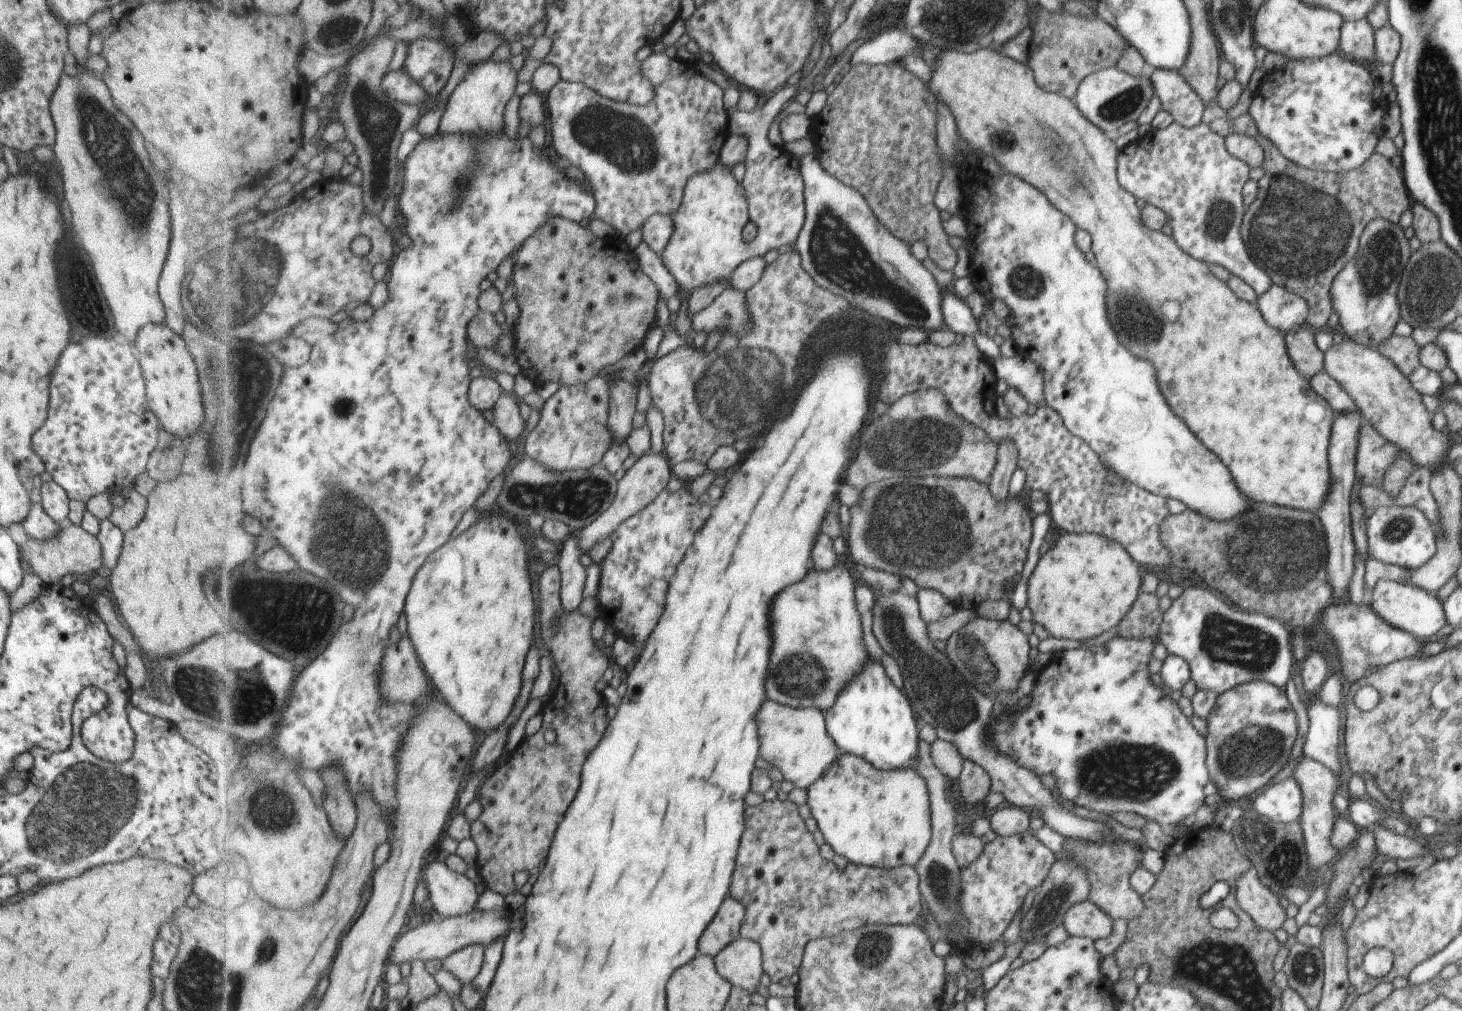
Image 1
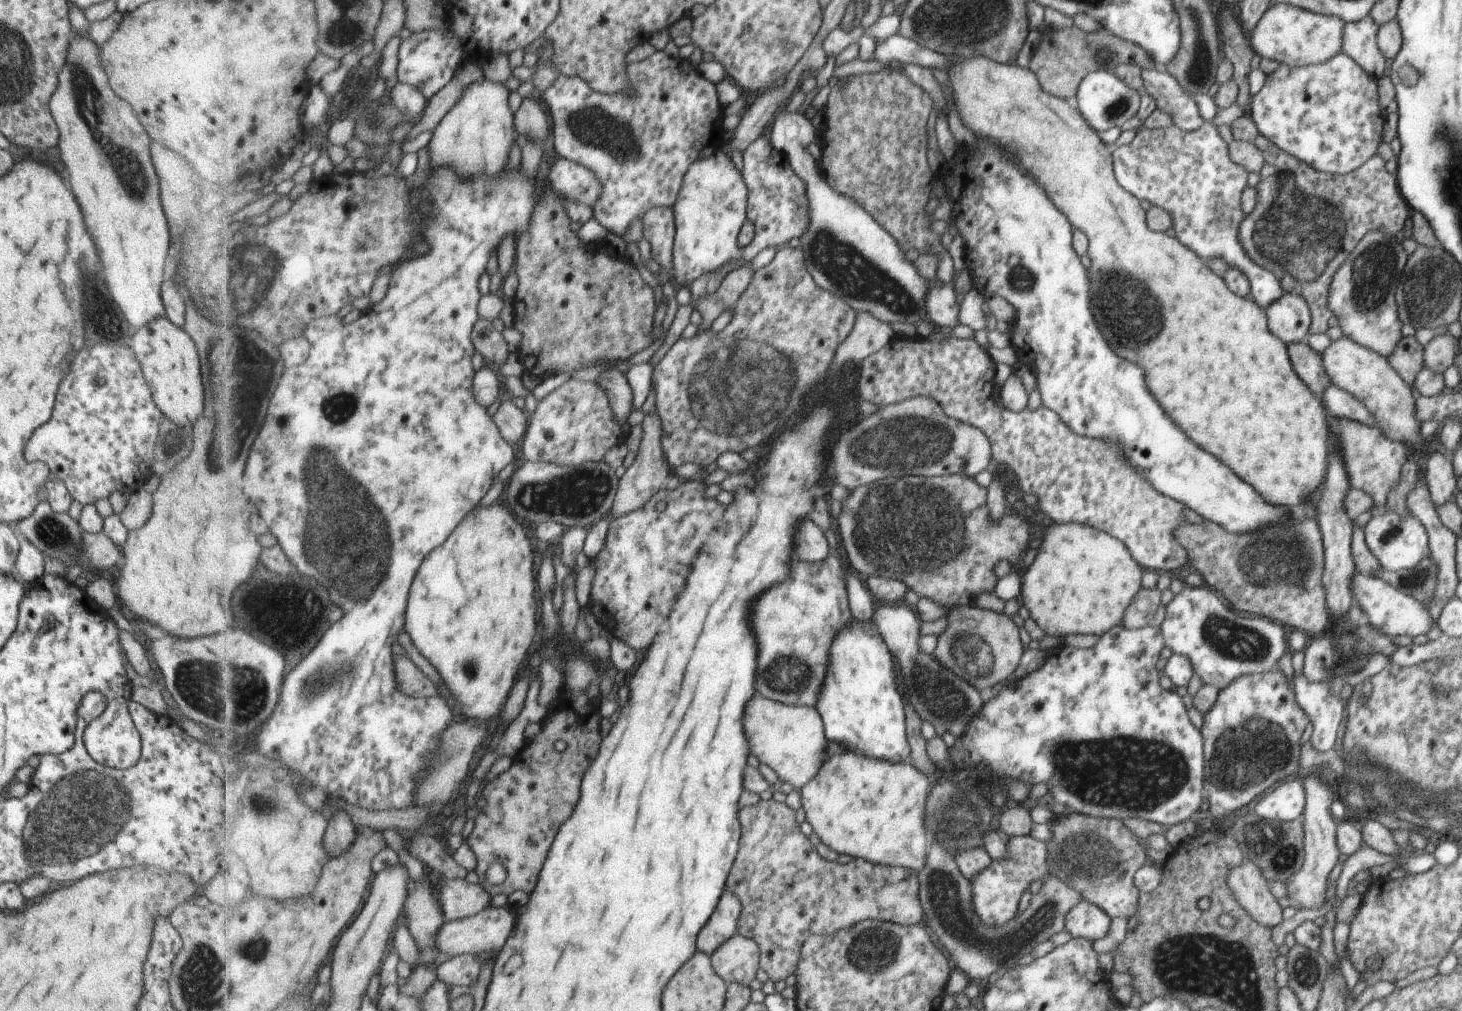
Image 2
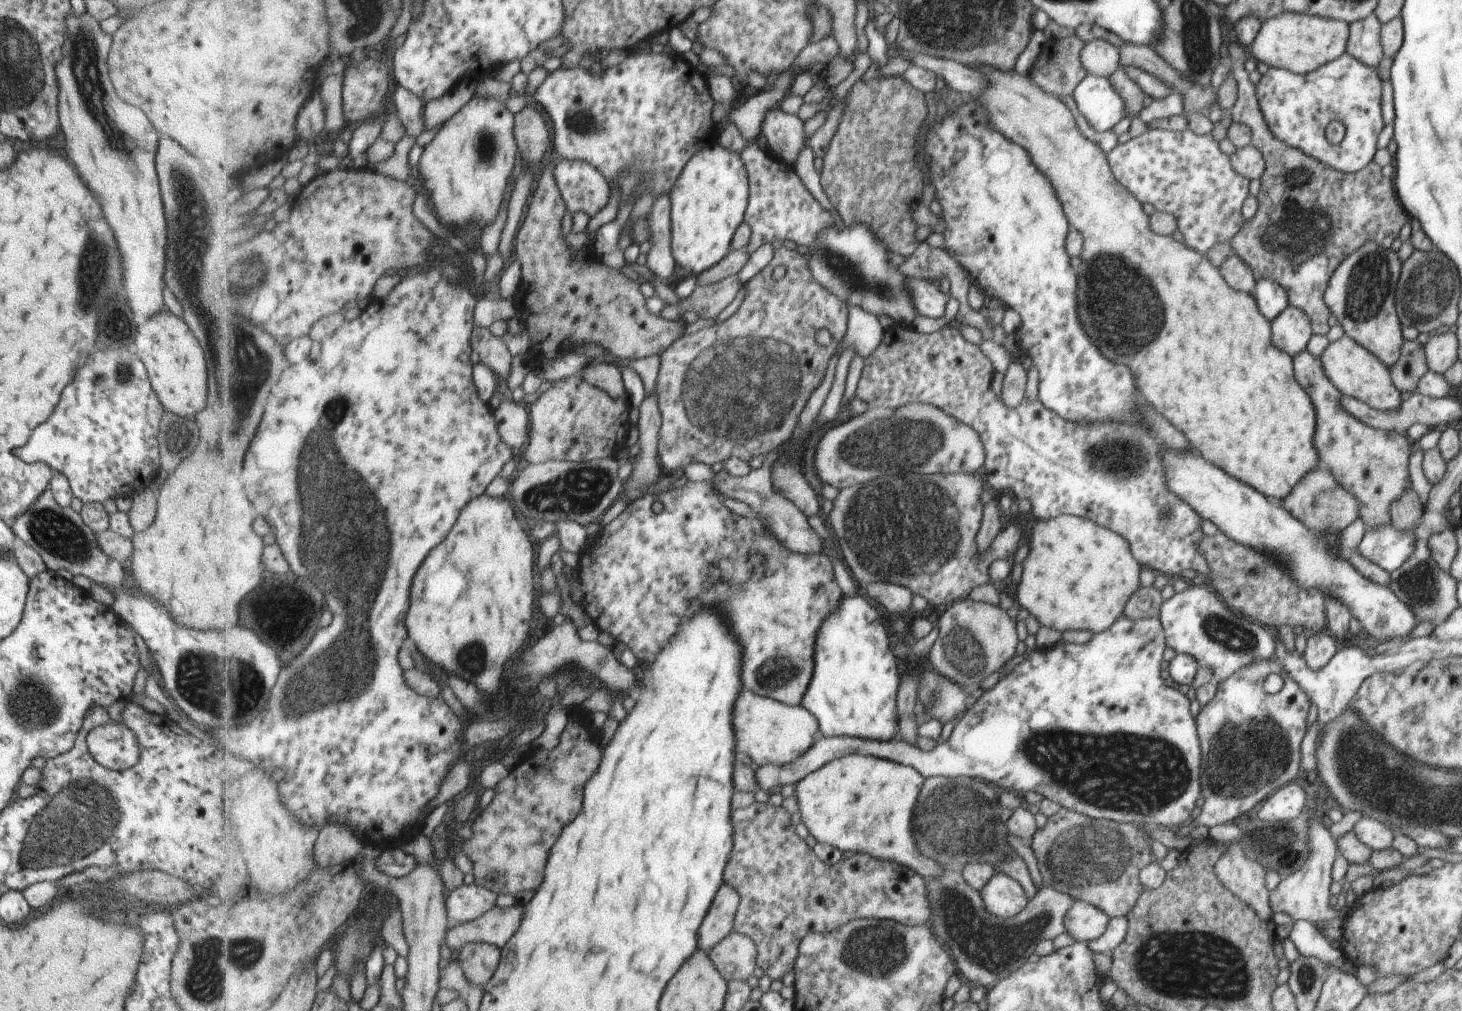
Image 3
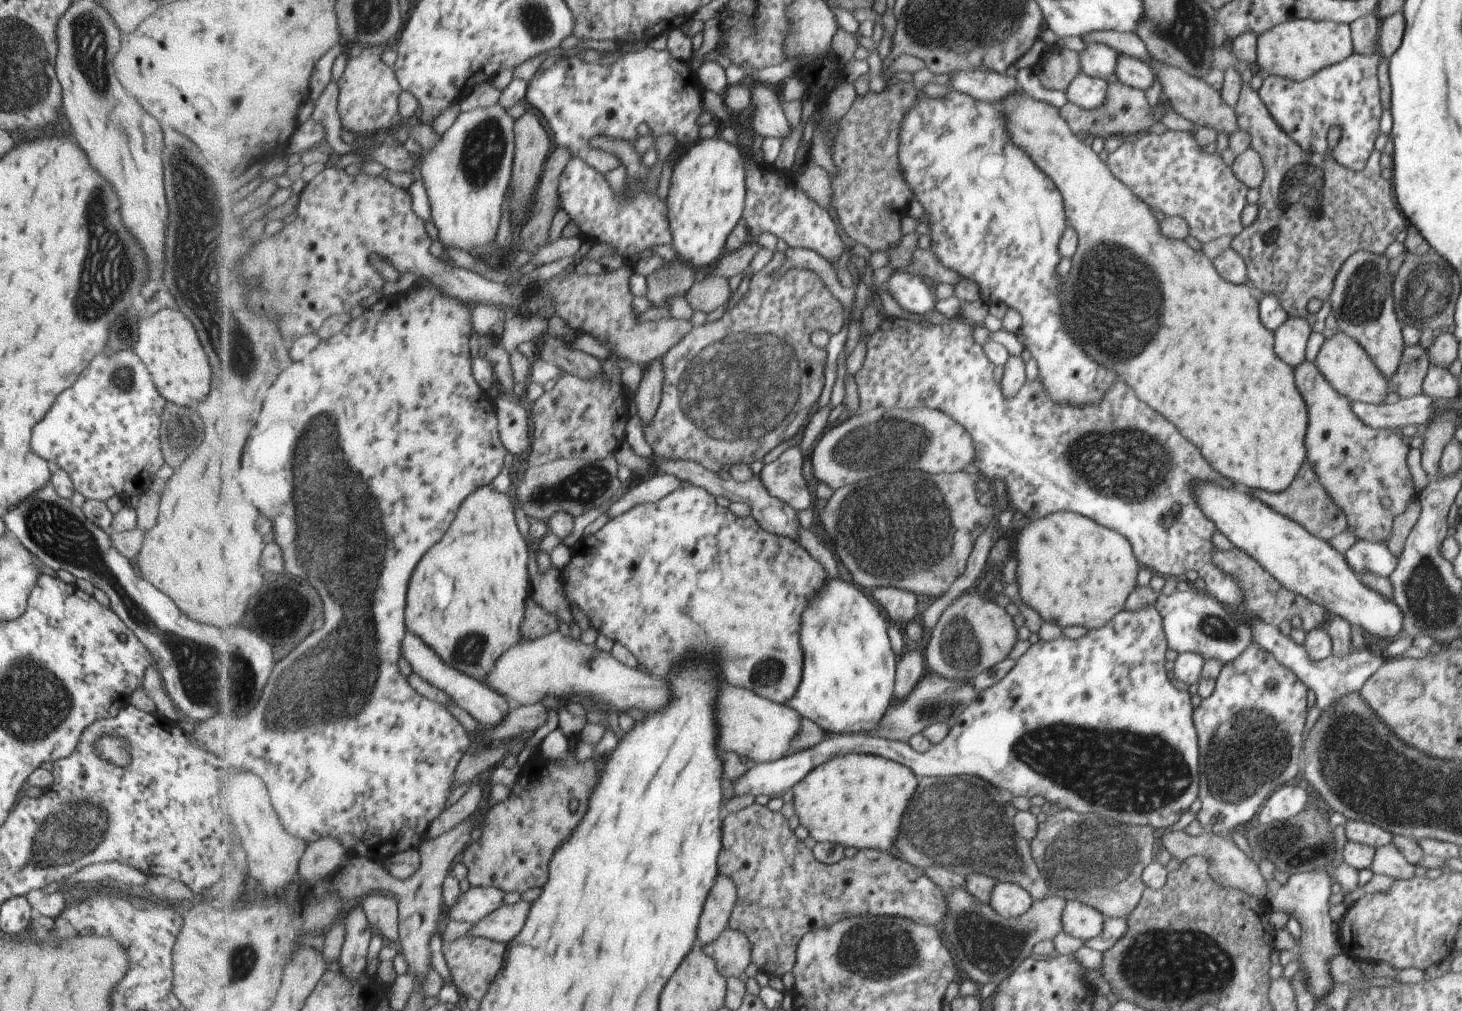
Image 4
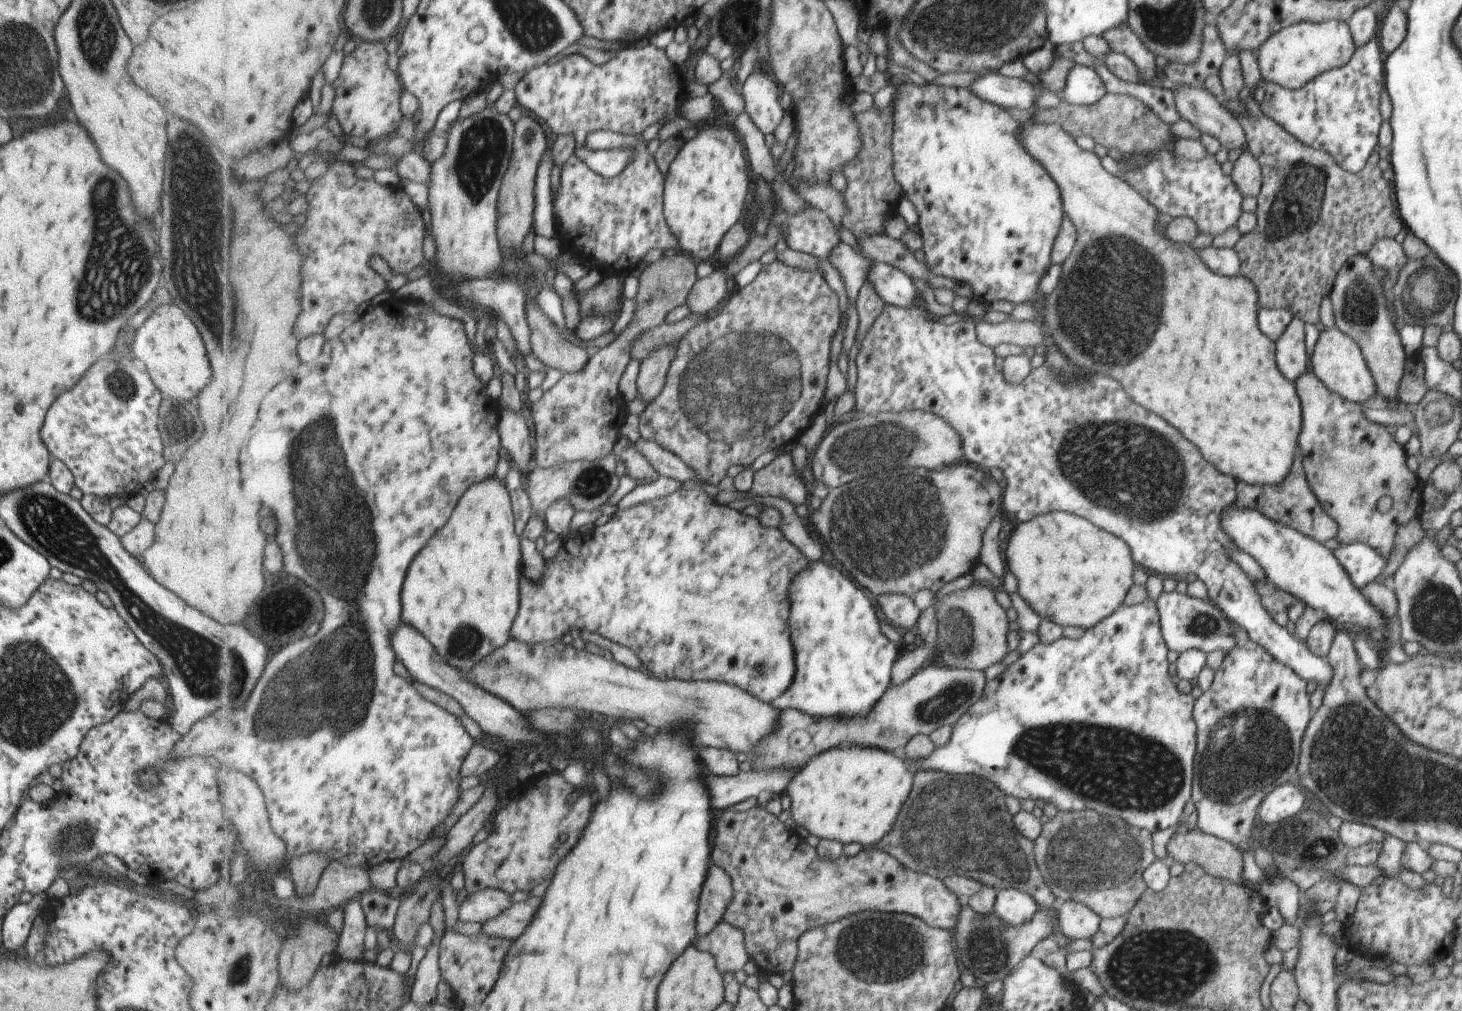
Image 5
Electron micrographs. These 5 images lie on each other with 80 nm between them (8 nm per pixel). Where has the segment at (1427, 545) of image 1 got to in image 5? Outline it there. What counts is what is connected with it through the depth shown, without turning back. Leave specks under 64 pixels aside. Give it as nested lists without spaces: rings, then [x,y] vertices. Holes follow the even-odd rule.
[[[1359,542],[1339,546],[1335,556],[1359,592],[1363,592],[1369,582],[1381,576],[1386,565],[1385,558],[1376,549]]]

